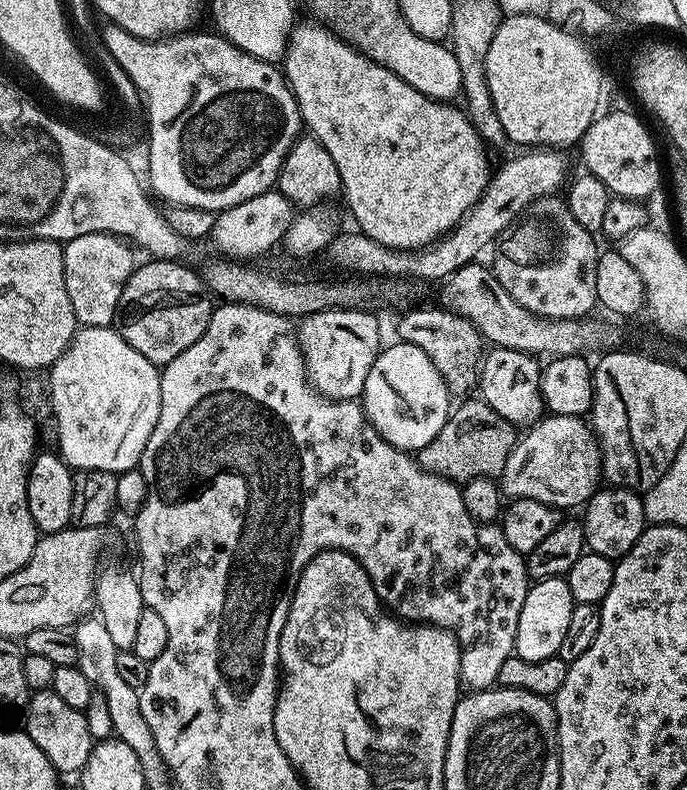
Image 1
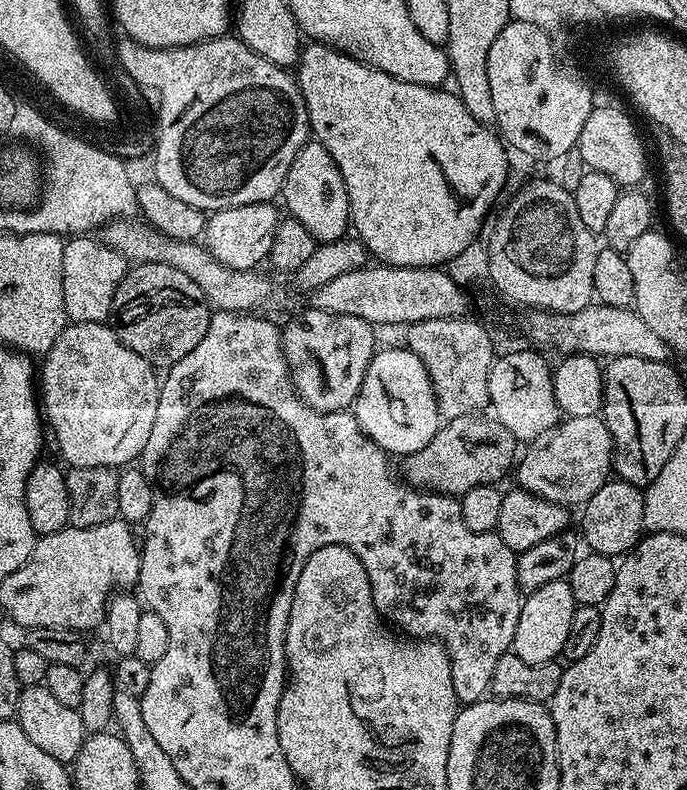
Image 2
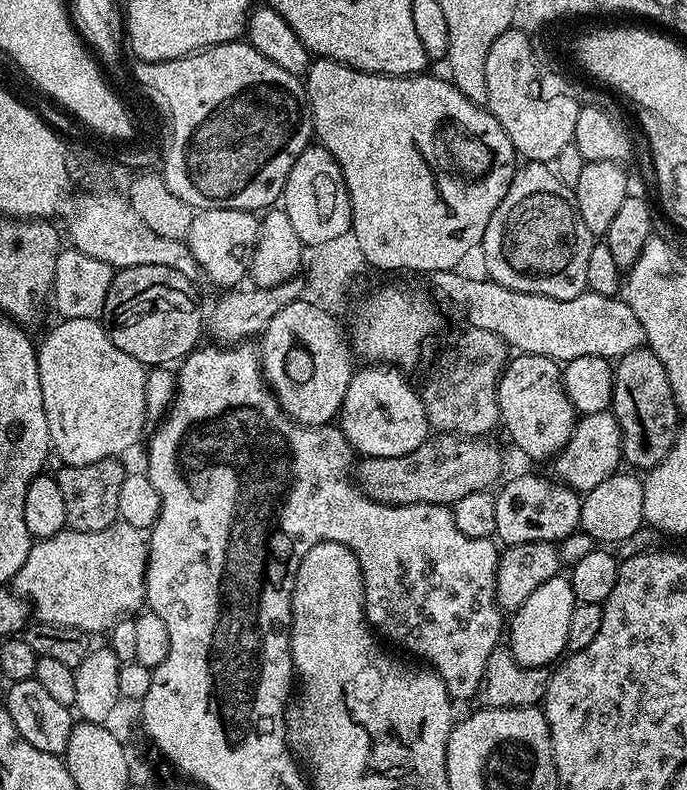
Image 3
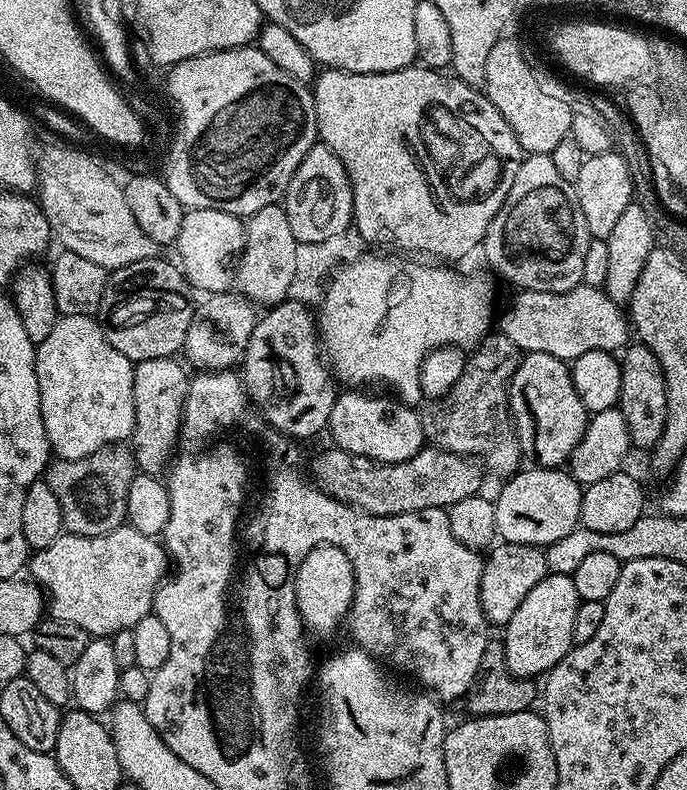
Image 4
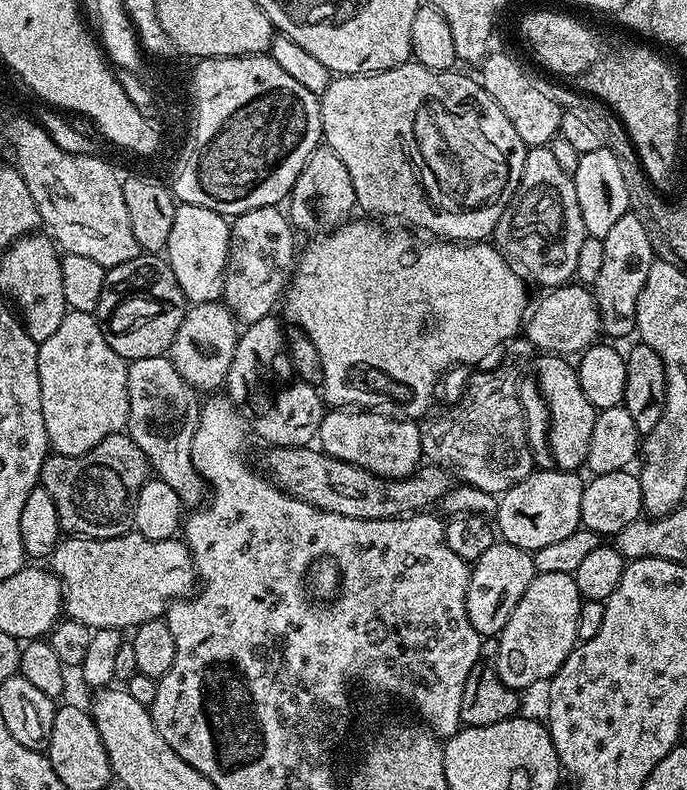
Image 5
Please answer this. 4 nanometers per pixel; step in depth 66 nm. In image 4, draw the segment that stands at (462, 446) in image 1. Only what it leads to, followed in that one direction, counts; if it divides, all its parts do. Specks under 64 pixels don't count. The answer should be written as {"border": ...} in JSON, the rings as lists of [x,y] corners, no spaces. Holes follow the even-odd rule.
{"border":[[[328,446],[325,452],[316,456],[314,480],[327,496],[333,496],[343,504],[359,508],[366,514],[393,516],[431,508],[447,510],[454,502],[477,495],[483,489],[480,487],[484,484],[484,476],[486,472],[479,460],[435,446],[425,446],[418,454],[393,464]]]}

